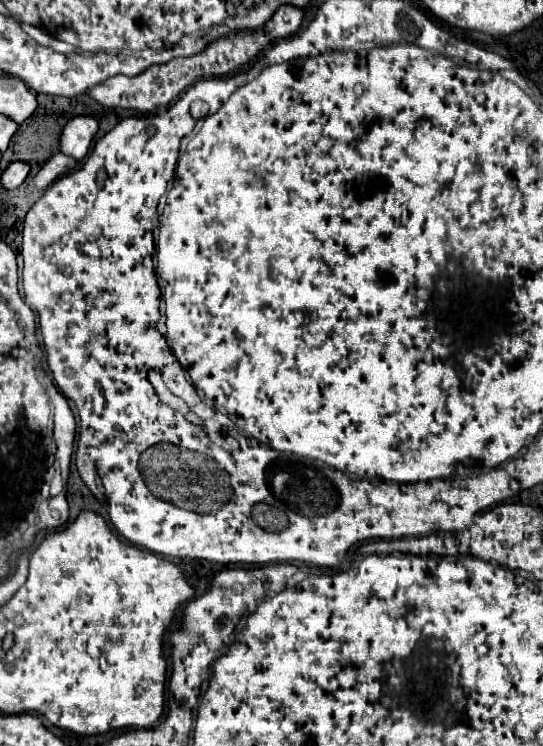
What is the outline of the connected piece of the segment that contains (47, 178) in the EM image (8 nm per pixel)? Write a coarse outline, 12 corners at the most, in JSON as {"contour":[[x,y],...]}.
{"contour":[[65,154],[55,156],[35,174],[39,190],[77,166]]}

